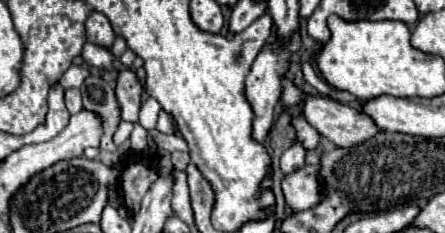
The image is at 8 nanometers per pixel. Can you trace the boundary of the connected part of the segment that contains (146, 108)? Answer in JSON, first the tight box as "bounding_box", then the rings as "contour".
{"bounding_box":[138,98,160,131],"contour":[[[148,98],[141,106],[138,122],[148,131],[155,129],[160,110],[160,104],[155,99]]]}

